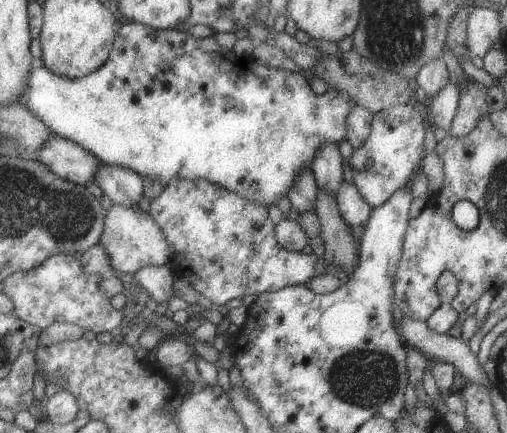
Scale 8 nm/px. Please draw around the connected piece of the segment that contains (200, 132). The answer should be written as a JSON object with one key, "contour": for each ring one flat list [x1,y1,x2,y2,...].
{"contour":[[119,21,116,29,114,41,107,55,107,60,100,66,81,78,63,78,56,74,51,74,42,64,36,62,31,67,31,72,27,76,27,88,23,94,17,98,25,108,37,119,41,120,53,135,57,135,75,142,81,148,91,152,101,163,109,166,120,166,133,170,135,174,142,177,142,180,155,180,155,184,164,185,169,180,207,180,209,184,217,184,227,190,235,192,241,198,247,198,263,208,275,206,280,197,287,196,289,188,295,184,295,176,299,176,301,168,310,168,311,160,321,146,327,143,335,143,335,146,346,139,347,132,346,116,349,114,349,107,356,105,353,100,344,92,327,88,323,94,315,95,308,83,306,75,293,73,288,70,276,69,269,65,260,65,253,58,235,56,232,49,217,46,215,38,194,38,186,31,176,29,156,29,143,26,138,22]]}

